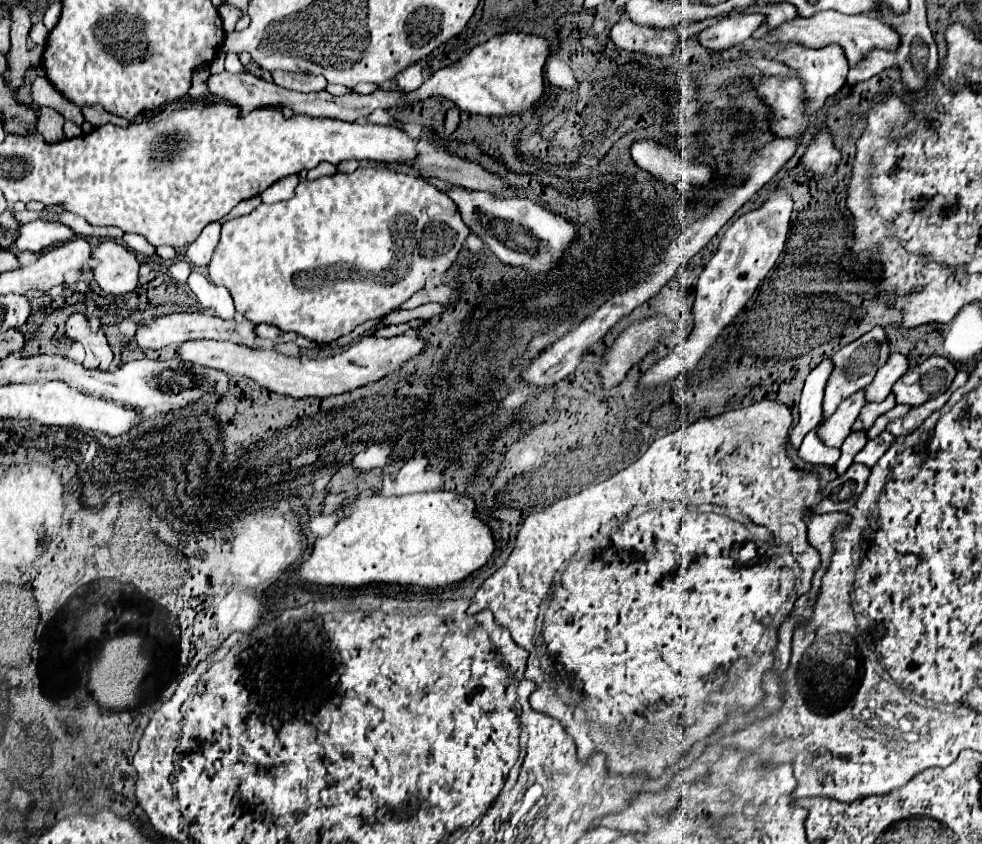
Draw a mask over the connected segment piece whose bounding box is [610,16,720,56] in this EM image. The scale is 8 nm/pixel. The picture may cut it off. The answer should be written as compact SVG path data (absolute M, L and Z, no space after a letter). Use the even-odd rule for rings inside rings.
M622 16L614 24L614 28L610 32L610 38L622 50L670 56L678 42L698 34L700 30L704 30L706 26L710 26L716 20L720 20L720 18L714 16L714 18L706 18L704 22L694 22L694 24L688 24L688 26L678 26L678 28L672 28L672 30L670 28L664 30L664 28L642 26L642 24L632 22L628 16Z

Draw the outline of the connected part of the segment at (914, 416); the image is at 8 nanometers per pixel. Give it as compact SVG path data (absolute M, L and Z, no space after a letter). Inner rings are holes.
M944 392L944 394L940 394L940 396L936 396L936 398L930 398L928 402L924 402L924 404L920 404L920 406L914 406L914 408L910 408L910 412L904 416L904 418L898 418L898 420L894 420L894 422L890 422L888 426L886 426L886 430L890 432L890 434L894 434L894 436L900 436L900 434L910 434L910 432L914 432L934 410L938 410L938 408L942 408L942 404L950 398L950 394L952 392Z

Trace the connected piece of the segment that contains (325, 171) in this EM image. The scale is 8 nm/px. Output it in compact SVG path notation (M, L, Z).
M322 162L316 168L309 170L306 176L308 181L313 181L324 176L330 176L337 172L337 167L328 162Z

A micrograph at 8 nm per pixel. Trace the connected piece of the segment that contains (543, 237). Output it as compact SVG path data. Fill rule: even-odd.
M452 188L450 198L456 202L466 226L470 226L502 262L522 266L532 274L554 268L568 250L568 244L576 238L574 224L550 214L530 198L494 198L488 192L466 192L462 188Z

